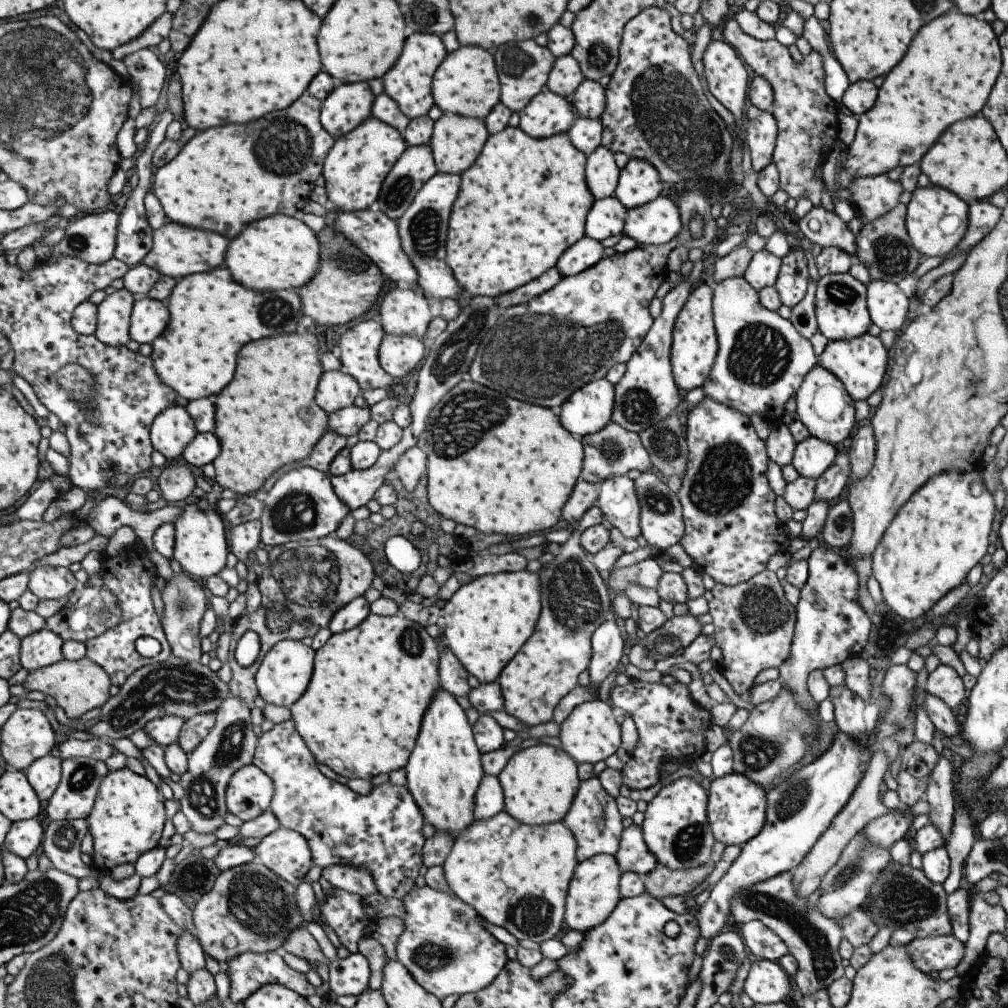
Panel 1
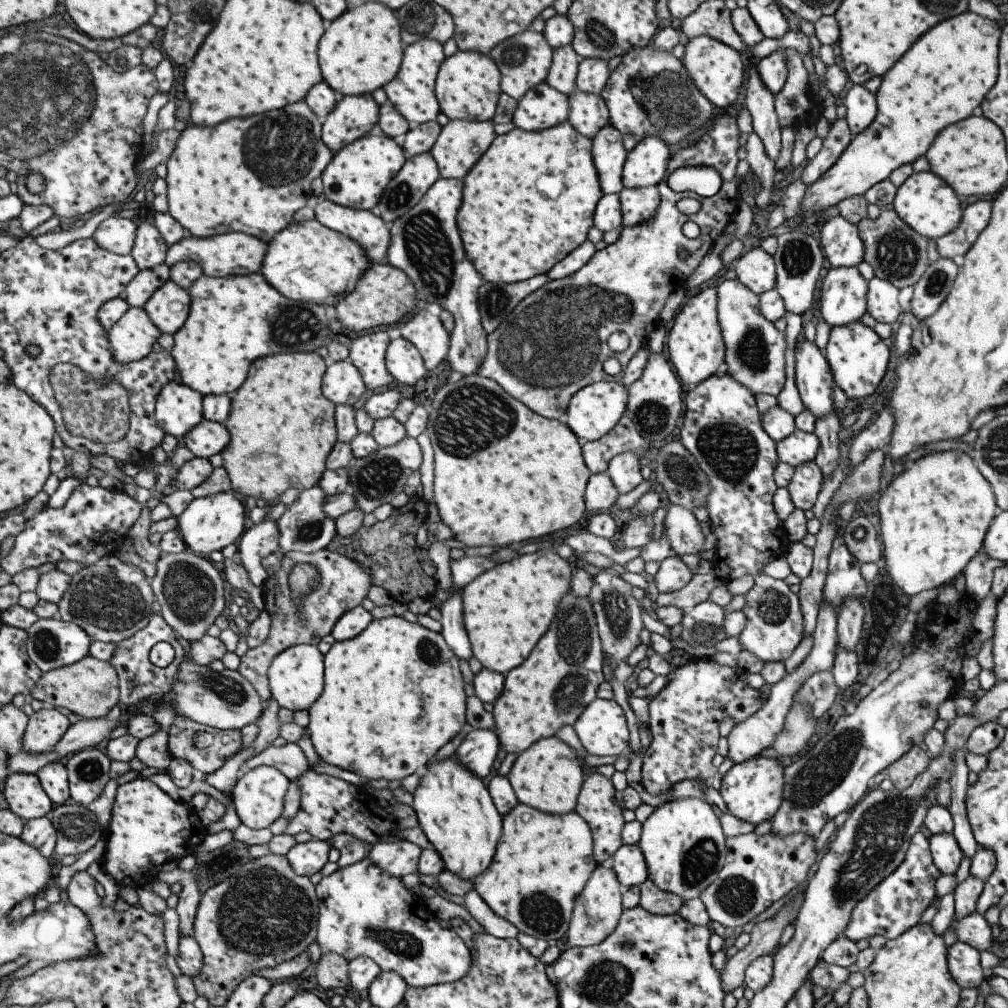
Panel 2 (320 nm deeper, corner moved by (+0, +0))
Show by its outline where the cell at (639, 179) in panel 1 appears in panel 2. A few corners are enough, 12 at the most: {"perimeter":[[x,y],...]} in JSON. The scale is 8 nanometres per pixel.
{"perimeter":[[646,135],[626,153],[625,188],[656,186],[670,150]]}

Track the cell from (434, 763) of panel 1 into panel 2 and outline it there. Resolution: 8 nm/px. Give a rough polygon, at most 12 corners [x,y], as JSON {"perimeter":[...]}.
{"perimeter":[[450,757],[412,799],[445,870],[472,884],[493,860],[501,815]]}

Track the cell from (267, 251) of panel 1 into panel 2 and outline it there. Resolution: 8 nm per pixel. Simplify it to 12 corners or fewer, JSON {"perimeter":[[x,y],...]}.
{"perimeter":[[314,218],[267,243],[261,273],[285,298],[336,305],[371,262]]}

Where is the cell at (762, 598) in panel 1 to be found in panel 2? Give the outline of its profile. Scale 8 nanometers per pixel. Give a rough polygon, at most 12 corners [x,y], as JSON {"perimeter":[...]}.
{"perimeter":[[760,574],[744,595],[742,650],[786,661],[804,636],[798,596]]}

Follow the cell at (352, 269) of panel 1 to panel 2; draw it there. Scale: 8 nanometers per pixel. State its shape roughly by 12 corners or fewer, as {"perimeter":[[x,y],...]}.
{"perimeter":[[371,263],[333,305],[361,332],[401,320],[415,306],[407,275]]}

